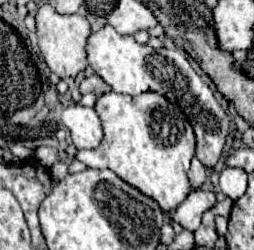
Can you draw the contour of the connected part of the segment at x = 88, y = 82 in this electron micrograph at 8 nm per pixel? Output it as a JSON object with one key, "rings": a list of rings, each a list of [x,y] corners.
{"rings":[[[87,75],[87,77],[83,79],[83,89],[93,91],[95,95],[103,95],[103,93],[111,91],[111,87],[109,87],[101,77],[97,77],[97,75]]]}

